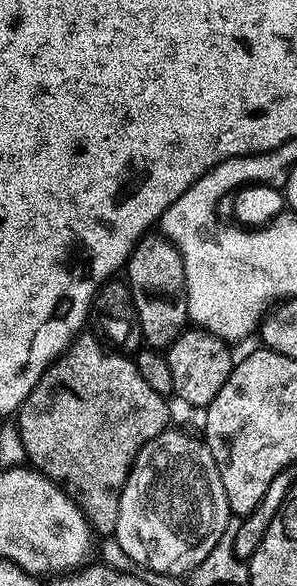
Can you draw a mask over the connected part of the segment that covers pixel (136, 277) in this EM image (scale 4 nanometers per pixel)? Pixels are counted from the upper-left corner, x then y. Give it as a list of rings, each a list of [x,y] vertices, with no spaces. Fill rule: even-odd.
[[[161,233],[143,235],[126,262],[124,279],[130,284],[130,295],[134,298],[134,311],[140,321],[143,344],[150,349],[170,348],[188,327],[184,261],[174,244]]]

